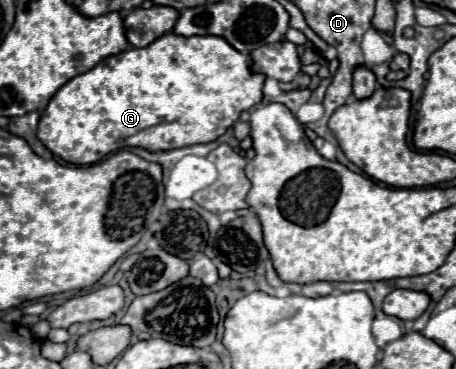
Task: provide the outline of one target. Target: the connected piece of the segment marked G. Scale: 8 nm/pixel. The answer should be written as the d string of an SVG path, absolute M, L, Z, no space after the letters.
M167 32L145 48L129 48L101 60L95 68L61 86L39 118L37 138L69 164L95 164L127 146L153 152L213 142L225 134L243 110L251 110L263 100L265 76L249 72L251 62L251 56L235 50L221 36L179 36Z

